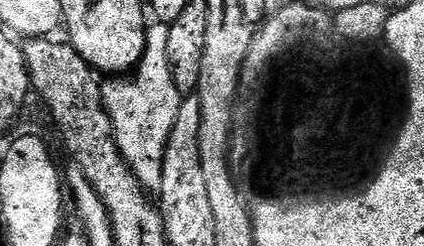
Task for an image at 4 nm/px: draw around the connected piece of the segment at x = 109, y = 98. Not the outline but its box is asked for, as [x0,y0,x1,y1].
[103,23,184,190]

